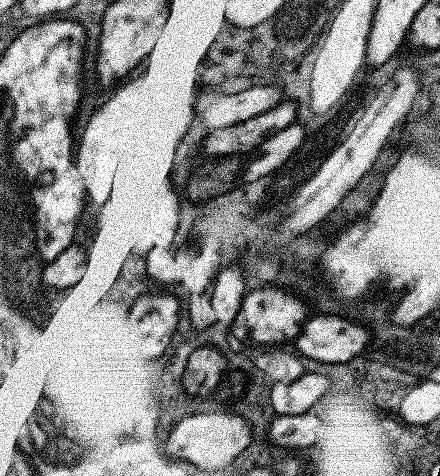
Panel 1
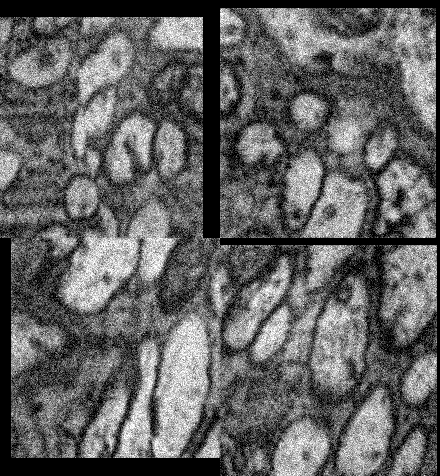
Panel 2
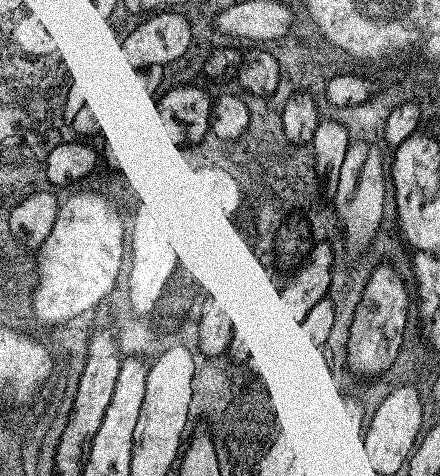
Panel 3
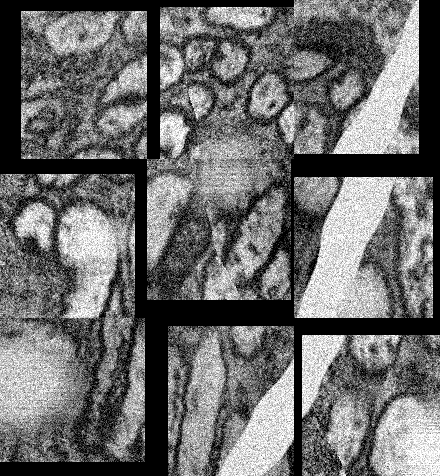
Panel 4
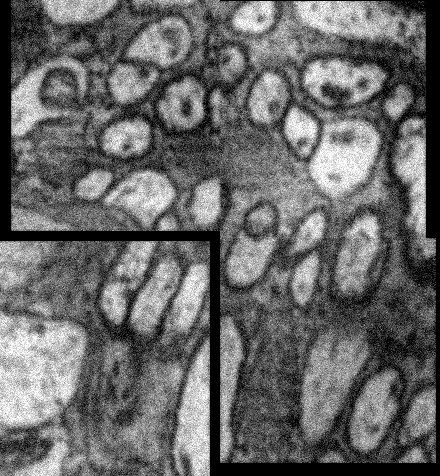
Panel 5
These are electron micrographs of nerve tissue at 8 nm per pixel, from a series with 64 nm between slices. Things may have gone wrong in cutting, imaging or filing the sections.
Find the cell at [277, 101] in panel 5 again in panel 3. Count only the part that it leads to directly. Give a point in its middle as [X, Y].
[301, 120]

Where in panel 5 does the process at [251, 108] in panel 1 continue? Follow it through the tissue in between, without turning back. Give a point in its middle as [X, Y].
[303, 288]

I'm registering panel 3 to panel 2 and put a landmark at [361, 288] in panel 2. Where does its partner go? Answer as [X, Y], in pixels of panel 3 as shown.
[391, 303]

